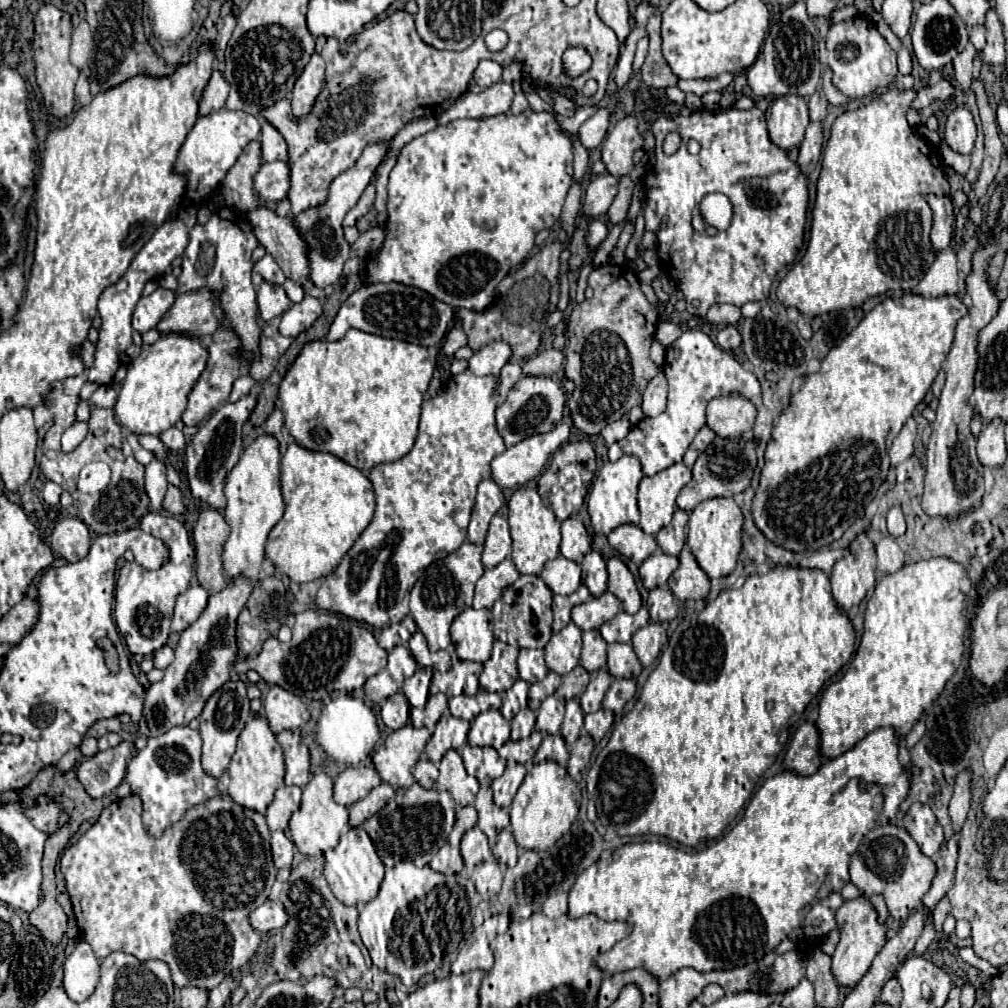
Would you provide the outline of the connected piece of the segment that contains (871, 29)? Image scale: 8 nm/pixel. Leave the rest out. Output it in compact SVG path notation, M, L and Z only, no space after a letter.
M855 16L829 28L827 34L827 66L833 72L833 86L851 100L873 94L877 88L889 88L897 78L897 52L877 32L871 20Z

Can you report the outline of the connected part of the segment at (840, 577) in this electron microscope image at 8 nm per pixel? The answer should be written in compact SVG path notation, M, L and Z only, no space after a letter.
M859 534L849 548L849 552L835 562L831 572L831 588L833 588L833 600L837 602L837 608L843 614L849 614L855 606L859 606L867 594L867 590L875 584L875 548L867 534Z

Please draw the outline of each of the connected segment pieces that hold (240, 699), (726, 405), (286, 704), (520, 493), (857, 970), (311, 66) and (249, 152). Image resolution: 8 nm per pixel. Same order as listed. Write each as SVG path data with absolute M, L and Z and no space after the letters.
M229 680L223 684L205 704L201 716L199 716L199 734L203 740L203 756L201 766L205 772L209 772L215 778L221 778L231 762L231 756L235 752L235 742L239 732L245 726L245 720L249 718L249 698L247 698L247 686L241 680Z
M741 394L719 396L707 404L707 426L723 438L739 438L753 428L755 404Z
M279 686L269 688L263 708L269 720L269 726L275 734L283 730L297 730L301 724L309 720L309 710L301 702L301 698Z
M529 486L517 488L509 498L507 506L509 506L509 526L511 526L511 538L513 538L511 560L515 562L521 574L539 574L547 560L553 560L559 556L561 522L555 518L553 510L543 504L537 490Z
M865 896L843 902L843 906L837 910L835 918L837 918L837 926L841 930L841 940L835 948L835 954L831 956L833 958L831 972L833 972L833 978L837 980L839 988L853 988L867 974L873 958L883 948L887 926L877 922L877 912L873 910L873 906L869 904L869 900Z
M313 54L293 88L291 104L295 118L303 118L311 112L317 96L321 94L323 84L325 84L325 62L319 54Z
M253 140L247 144L237 164L227 172L221 184L221 194L229 208L245 214L251 208L259 206L253 192L253 176L259 172L259 168L261 168L261 144Z

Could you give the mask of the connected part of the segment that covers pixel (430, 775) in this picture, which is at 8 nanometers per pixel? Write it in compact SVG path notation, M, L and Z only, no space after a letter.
M421 756L421 760L415 764L413 776L415 776L415 780L417 780L423 788L433 788L433 784L437 782L439 770L437 770L437 766L435 766L427 756Z

